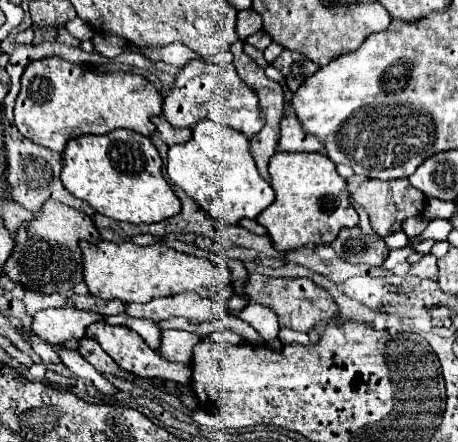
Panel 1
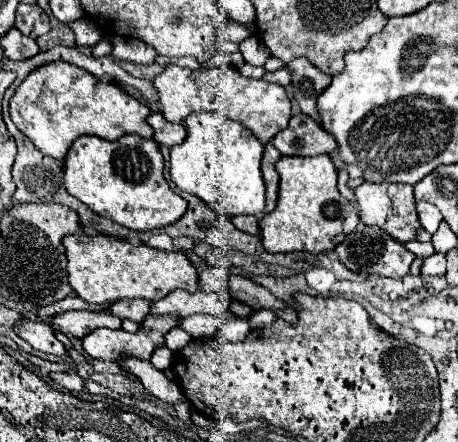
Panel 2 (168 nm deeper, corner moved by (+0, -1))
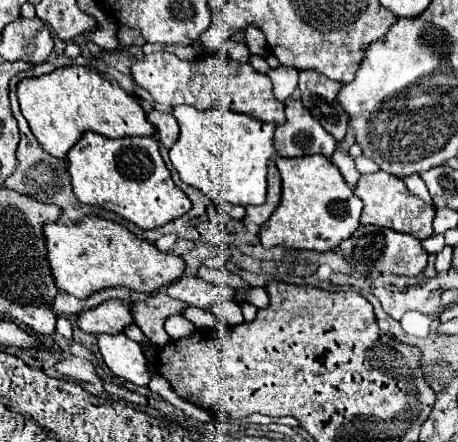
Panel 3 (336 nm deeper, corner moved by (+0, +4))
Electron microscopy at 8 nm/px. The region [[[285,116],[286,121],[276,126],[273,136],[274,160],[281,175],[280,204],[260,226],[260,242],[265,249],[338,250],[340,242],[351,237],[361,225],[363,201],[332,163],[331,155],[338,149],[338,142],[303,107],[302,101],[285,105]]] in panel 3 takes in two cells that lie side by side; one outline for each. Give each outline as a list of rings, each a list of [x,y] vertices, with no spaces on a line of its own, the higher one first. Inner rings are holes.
[[[302,101],[285,105],[286,121],[274,130],[275,156],[303,157],[321,154],[328,158],[337,150],[333,135],[327,133],[320,122],[303,107]]]
[[[324,155],[274,158],[281,175],[280,204],[260,226],[265,249],[284,247],[314,252],[338,250],[340,242],[358,229],[363,201],[355,195],[331,158]]]

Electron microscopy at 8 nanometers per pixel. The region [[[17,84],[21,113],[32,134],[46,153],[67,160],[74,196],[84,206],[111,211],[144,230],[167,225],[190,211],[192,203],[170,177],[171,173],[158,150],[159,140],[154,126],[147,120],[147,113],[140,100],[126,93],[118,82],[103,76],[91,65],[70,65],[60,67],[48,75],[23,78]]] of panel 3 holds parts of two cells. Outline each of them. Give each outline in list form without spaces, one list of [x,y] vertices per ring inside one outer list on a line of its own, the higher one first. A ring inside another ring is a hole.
[[[91,65],[63,66],[48,75],[23,78],[17,84],[21,113],[32,134],[42,149],[56,158],[66,159],[68,151],[87,132],[109,138],[156,136],[140,100]]]
[[[84,133],[66,158],[74,196],[84,206],[111,211],[144,230],[179,219],[190,211],[192,203],[174,184],[158,149],[156,136],[109,138]]]

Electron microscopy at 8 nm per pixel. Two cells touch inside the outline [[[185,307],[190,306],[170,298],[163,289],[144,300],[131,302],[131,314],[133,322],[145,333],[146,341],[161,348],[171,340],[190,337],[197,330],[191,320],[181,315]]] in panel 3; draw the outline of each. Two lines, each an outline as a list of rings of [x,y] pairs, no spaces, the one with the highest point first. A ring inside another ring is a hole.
[[[163,289],[149,294],[144,300],[131,302],[131,314],[133,322],[136,322],[136,326],[145,333],[146,341],[154,342],[161,348],[171,341],[164,327],[167,317],[182,314],[185,307],[190,306],[170,298]]]
[[[174,314],[167,317],[164,323],[166,334],[171,340],[184,339],[190,337],[197,330],[191,320],[185,319],[181,314]]]

